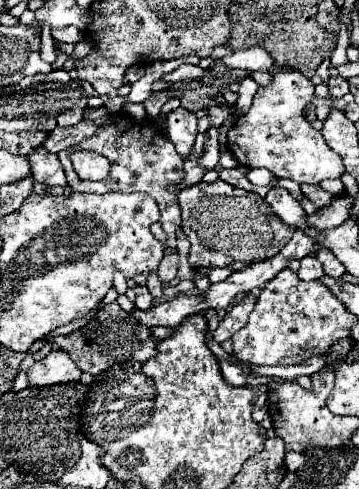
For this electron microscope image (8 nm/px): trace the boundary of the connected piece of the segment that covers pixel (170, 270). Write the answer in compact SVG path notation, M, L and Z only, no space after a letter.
M164 251L164 259L160 261L160 267L158 267L158 277L162 283L170 283L178 273L178 255L172 253L172 251Z

